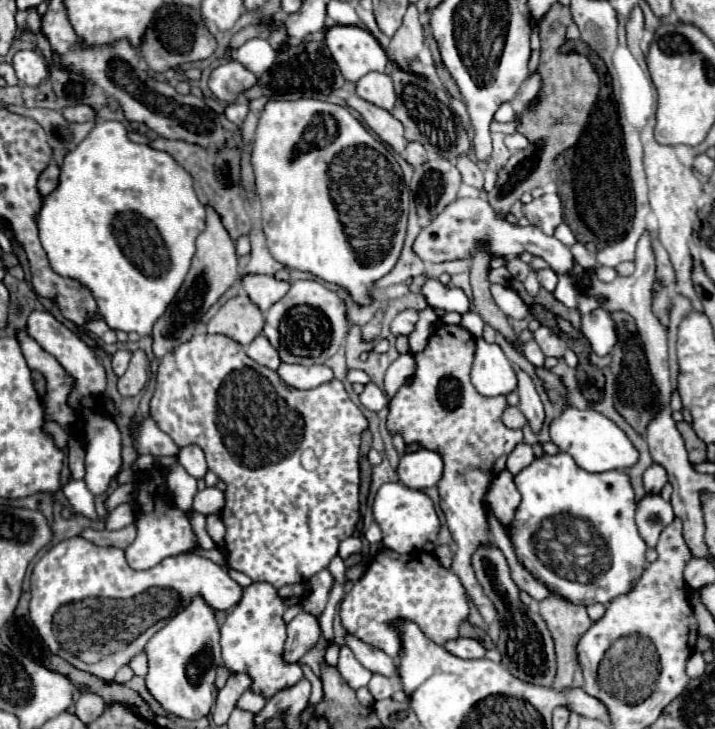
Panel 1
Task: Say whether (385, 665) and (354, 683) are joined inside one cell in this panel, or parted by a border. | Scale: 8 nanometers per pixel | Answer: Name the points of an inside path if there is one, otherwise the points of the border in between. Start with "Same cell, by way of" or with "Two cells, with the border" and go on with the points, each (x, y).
Two cells, with the border (346, 644), (347, 647), (349, 647), (349, 649), (353, 651), (355, 657), (361, 662), (361, 665), (369, 669), (369, 671), (372, 674)

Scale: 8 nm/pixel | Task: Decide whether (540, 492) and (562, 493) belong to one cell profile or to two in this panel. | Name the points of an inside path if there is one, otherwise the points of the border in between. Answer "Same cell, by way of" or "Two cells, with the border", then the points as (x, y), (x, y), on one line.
Same cell, by way of (551, 496)

